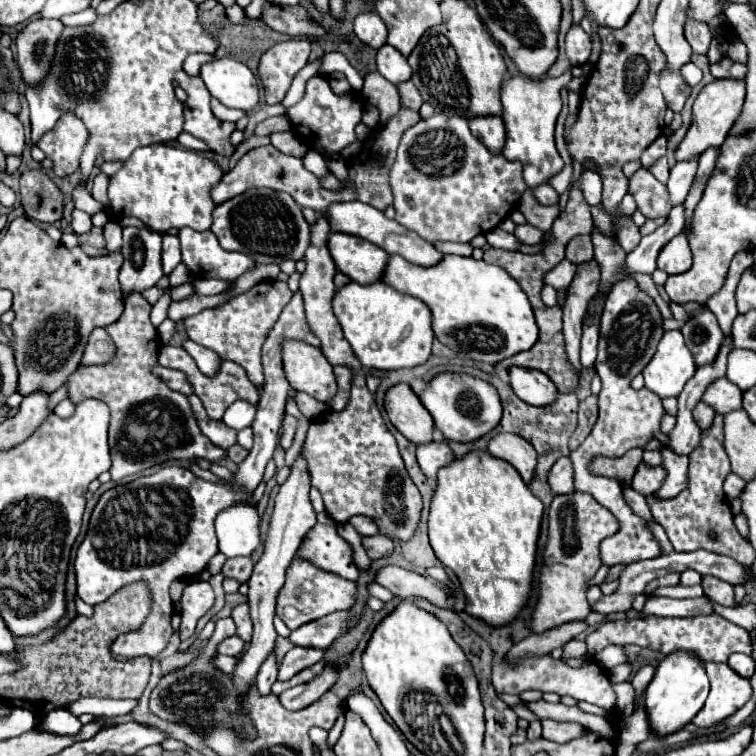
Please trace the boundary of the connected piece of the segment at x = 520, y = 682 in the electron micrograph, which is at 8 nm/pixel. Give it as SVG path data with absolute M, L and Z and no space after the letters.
M548 655L526 659L526 661L522 661L522 665L508 665L504 659L494 659L492 685L494 685L496 693L510 693L510 695L519 695L526 690L570 695L578 701L588 701L588 703L600 705L608 711L614 709L614 701L616 701L616 695L612 691L610 679L606 677L606 671L594 659L590 659L588 663L584 663L578 669L568 667L564 661L552 661Z

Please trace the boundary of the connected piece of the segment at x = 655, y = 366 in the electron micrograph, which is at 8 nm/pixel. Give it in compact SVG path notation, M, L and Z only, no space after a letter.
M666 331L642 375L646 381L646 389L656 393L660 399L666 399L678 397L694 371L694 357L686 347L682 333Z

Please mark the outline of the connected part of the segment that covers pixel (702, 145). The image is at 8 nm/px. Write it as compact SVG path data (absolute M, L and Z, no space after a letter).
M714 79L712 83L708 83L694 101L694 119L684 141L676 151L676 159L684 161L684 159L690 159L692 155L702 153L712 145L716 147L722 145L742 111L744 97L746 97L746 83L742 79Z

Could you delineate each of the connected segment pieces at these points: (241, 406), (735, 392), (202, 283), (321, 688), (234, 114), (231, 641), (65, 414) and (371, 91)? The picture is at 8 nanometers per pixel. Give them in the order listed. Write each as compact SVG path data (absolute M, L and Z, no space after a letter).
M236 401L236 403L232 403L232 405L226 409L222 421L224 421L228 427L240 431L240 429L244 429L244 427L251 426L255 414L256 410L254 410L252 403L248 403L248 401Z
M722 377L722 379L716 379L706 389L706 393L702 395L702 401L710 405L716 413L724 415L724 413L742 409L742 391L732 381L726 381L726 377Z
M194 279L192 285L196 289L196 295L216 295L216 293L226 291L232 283L218 281L218 279Z
M326 667L318 677L314 677L312 681L292 687L288 691L284 691L280 695L280 703L290 709L290 711L298 711L298 709L306 709L308 705L312 705L314 701L318 701L336 681L336 673Z
M211 99L211 108L214 115L222 121L238 121L242 119L246 113L244 111L234 111L234 109L228 109L228 107L222 105L218 99Z
M228 637L226 641L222 641L220 645L218 645L218 653L222 653L222 655L232 655L232 657L236 657L238 653L242 653L242 649L244 649L244 641L240 639L240 637Z
M64 399L64 401L60 401L60 403L56 405L54 413L56 413L58 417L62 417L62 419L68 419L70 415L74 415L74 409L76 409L76 405L74 405L70 399Z
M378 71L366 73L362 95L370 105L374 105L380 111L381 125L384 125L394 113L400 111L400 101L396 101L400 99L396 85L384 79Z

